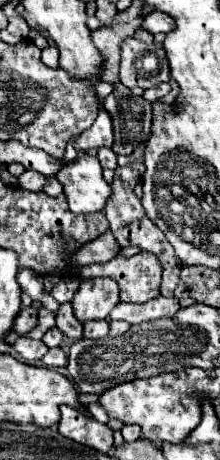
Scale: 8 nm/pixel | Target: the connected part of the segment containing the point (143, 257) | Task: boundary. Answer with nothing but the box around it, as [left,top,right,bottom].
[78,252,162,302]

